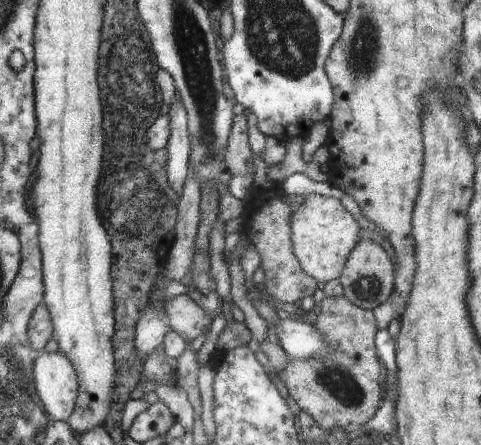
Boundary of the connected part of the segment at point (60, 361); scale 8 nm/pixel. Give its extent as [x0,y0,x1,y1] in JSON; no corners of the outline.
[33,352,79,421]

